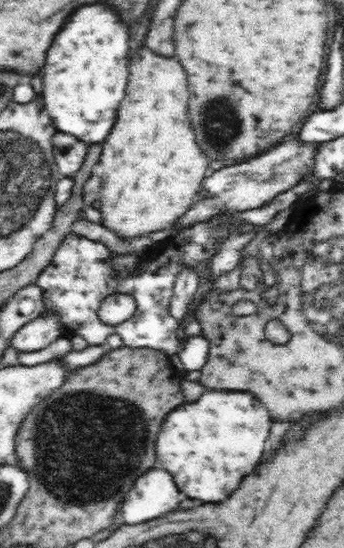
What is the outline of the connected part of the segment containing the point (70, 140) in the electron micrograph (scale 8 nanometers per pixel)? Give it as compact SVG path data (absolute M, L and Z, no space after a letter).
M55 132L50 140L52 141L55 165L59 173L63 177L71 178L86 161L88 145L76 137L61 132Z

